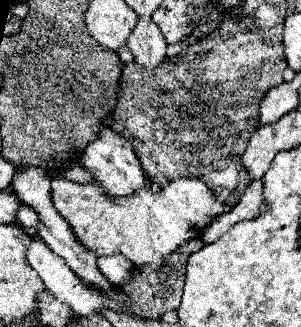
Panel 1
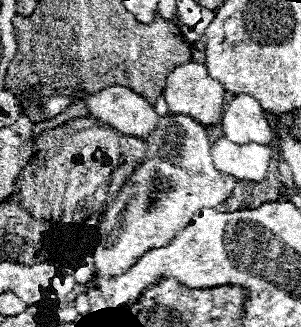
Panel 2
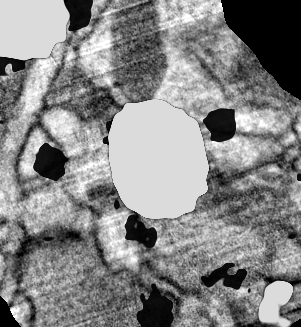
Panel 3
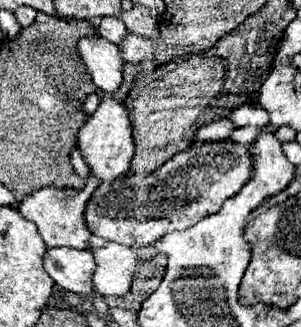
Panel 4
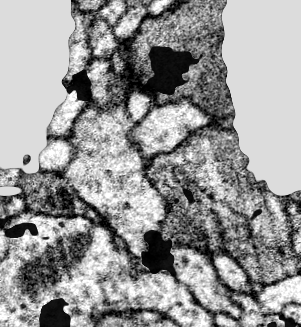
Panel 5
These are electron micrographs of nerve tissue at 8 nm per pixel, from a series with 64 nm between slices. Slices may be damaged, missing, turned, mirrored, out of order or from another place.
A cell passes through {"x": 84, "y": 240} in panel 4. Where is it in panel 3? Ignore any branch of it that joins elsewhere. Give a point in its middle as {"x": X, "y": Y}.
{"x": 49, "y": 210}

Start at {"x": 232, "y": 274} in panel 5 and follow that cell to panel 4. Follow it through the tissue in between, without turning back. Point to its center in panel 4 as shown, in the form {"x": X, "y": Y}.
{"x": 217, "y": 130}

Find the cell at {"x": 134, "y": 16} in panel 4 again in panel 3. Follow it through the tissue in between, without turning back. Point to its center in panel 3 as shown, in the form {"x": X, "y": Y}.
{"x": 223, "y": 318}

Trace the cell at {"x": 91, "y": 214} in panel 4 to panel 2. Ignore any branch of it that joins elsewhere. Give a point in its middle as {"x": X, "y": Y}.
{"x": 183, "y": 172}

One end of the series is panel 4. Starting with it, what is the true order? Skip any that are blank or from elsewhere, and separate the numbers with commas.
4, 2, 3, 5, 1

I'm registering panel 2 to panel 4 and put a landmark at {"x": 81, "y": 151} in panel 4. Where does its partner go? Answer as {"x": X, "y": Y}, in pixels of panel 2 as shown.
{"x": 130, "y": 93}

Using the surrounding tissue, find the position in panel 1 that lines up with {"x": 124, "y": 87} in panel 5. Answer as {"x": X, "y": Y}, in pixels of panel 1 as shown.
{"x": 62, "y": 184}

